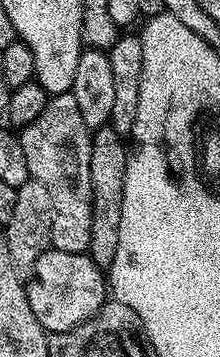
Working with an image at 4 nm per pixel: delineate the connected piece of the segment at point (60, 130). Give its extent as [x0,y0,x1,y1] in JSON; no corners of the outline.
[19,93,93,253]

